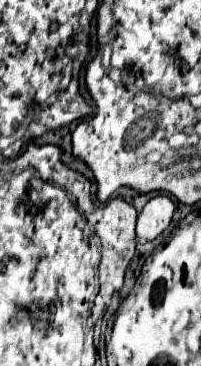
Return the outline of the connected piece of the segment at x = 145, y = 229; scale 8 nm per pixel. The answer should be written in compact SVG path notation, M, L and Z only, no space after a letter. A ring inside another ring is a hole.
M154 196L138 214L136 236L138 240L154 240L160 232L164 232L172 220L174 202L168 196Z

